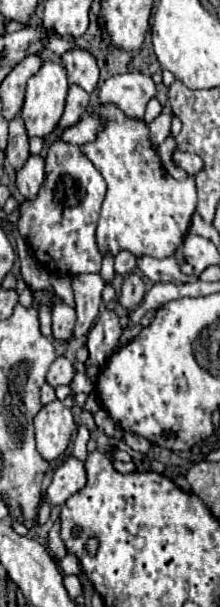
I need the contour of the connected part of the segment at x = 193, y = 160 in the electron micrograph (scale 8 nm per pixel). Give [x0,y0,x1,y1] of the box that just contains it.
[172,150,202,176]

